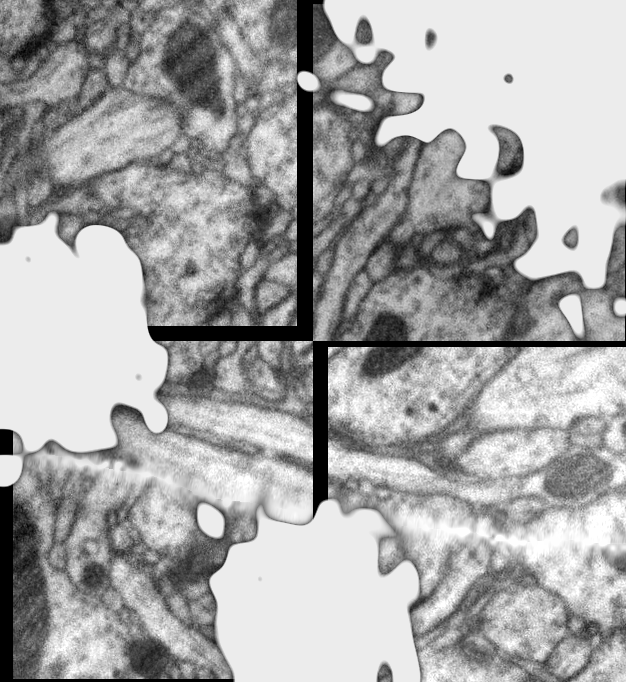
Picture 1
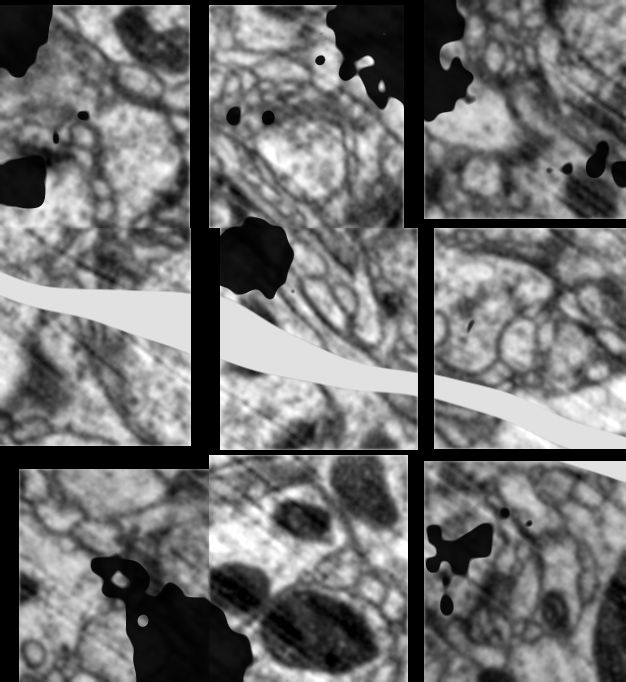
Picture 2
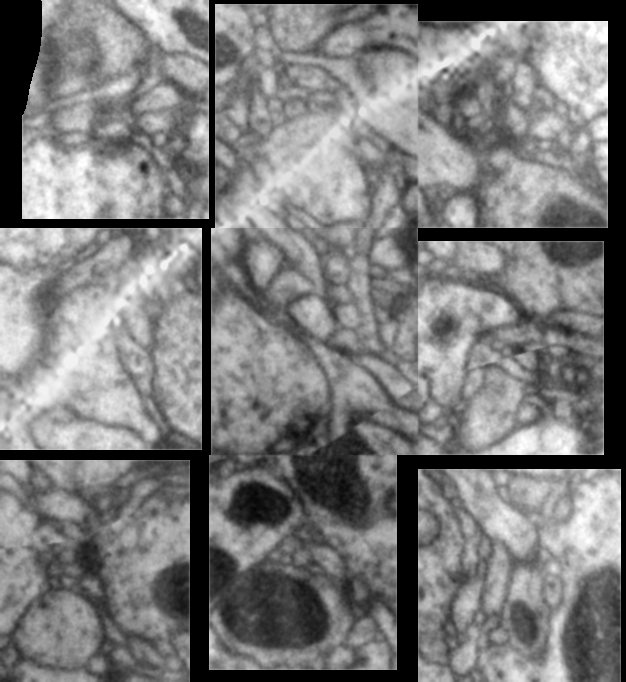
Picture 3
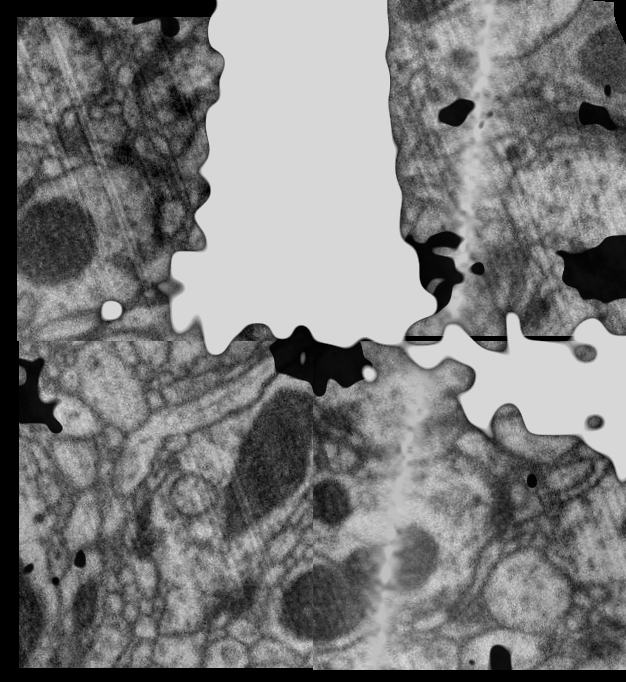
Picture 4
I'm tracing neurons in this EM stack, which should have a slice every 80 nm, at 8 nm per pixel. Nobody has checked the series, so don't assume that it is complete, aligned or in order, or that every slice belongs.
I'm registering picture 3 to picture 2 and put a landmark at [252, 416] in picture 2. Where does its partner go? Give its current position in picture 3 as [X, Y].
[258, 404]

